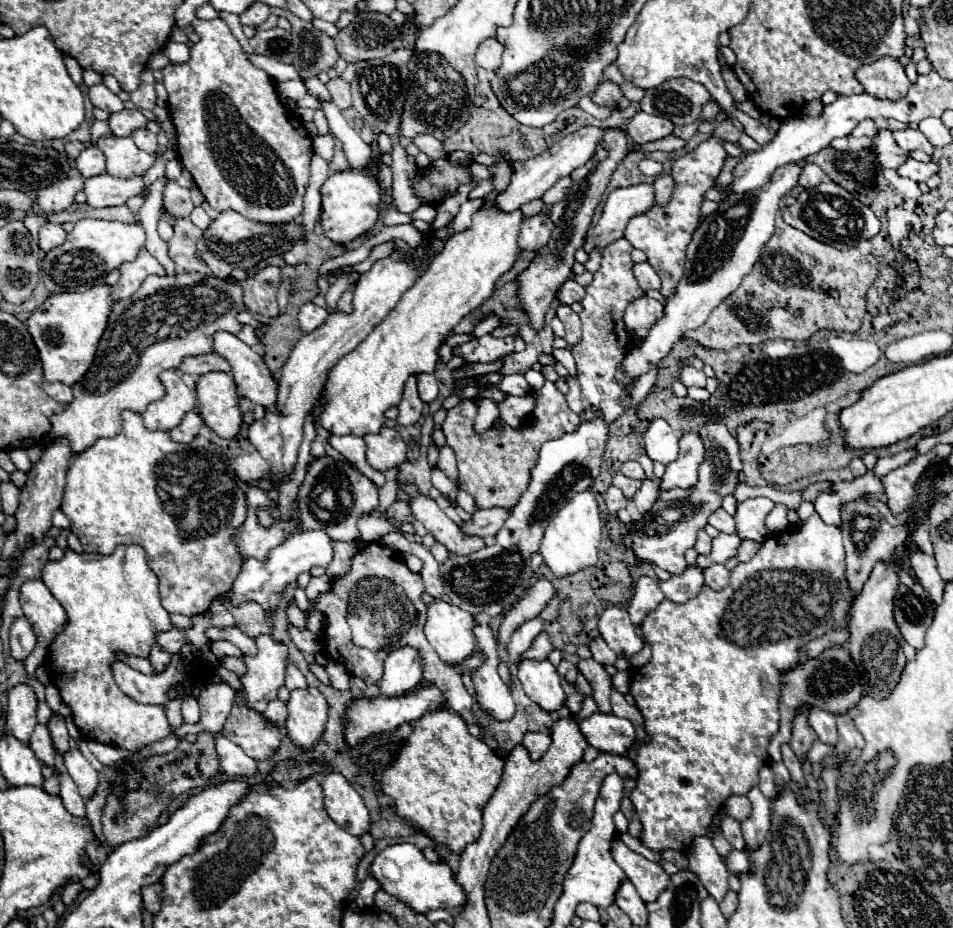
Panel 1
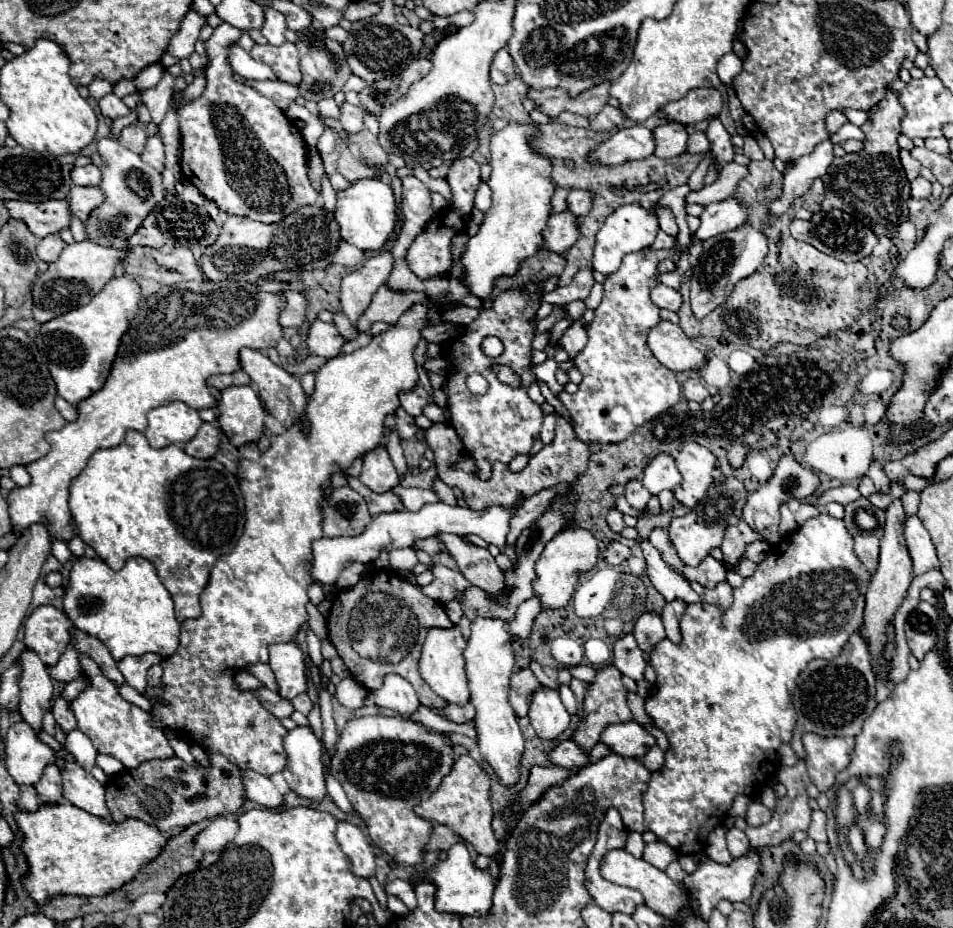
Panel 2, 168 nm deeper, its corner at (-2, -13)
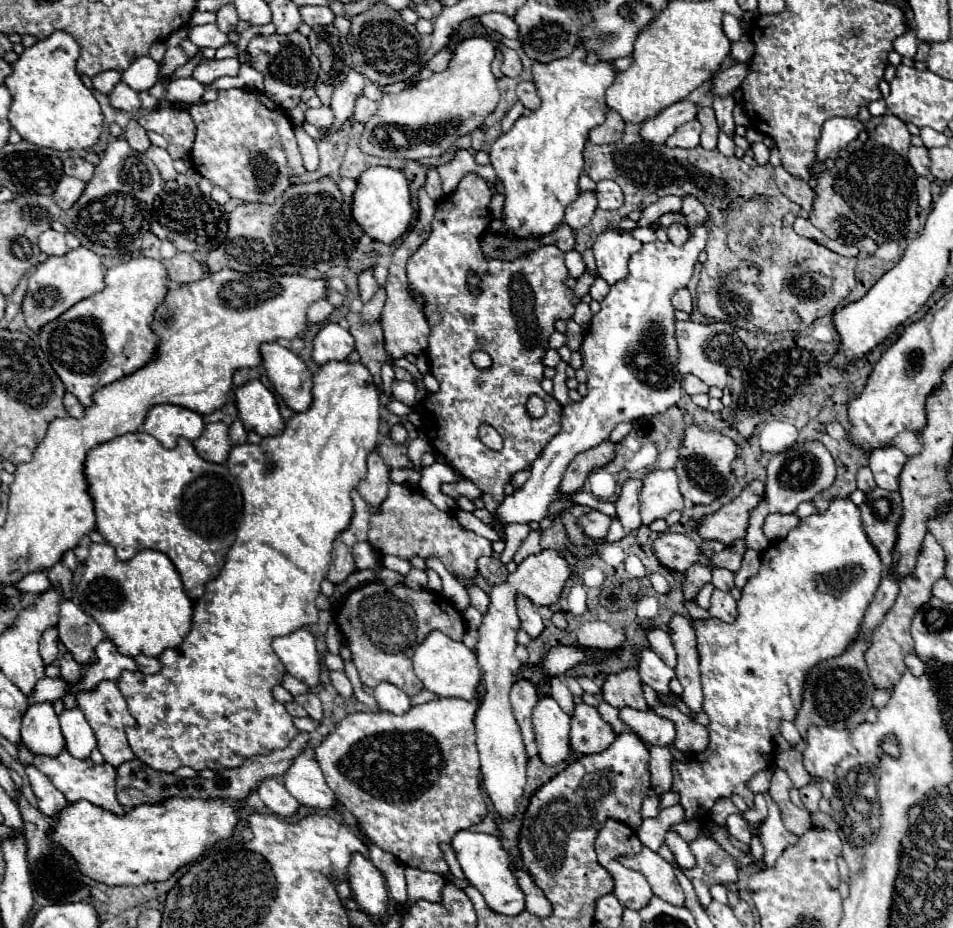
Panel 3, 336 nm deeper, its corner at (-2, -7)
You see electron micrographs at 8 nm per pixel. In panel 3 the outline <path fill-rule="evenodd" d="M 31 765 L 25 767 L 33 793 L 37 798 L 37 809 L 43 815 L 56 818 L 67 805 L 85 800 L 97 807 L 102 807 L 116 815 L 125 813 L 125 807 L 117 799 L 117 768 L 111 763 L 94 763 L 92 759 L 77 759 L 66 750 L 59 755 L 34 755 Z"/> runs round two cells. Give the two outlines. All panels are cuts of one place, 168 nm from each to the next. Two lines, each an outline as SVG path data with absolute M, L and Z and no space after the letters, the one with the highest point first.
M66 748L59 755L34 755L33 759L31 765L36 767L40 774L48 778L52 785L66 796L69 804L85 800L116 815L125 813L125 807L117 799L117 768L111 763L99 764L94 763L92 759L77 759Z
M27 765L25 771L28 780L30 780L33 793L37 798L37 809L43 815L56 818L57 814L69 805L66 796L59 789L56 789L48 778L40 774L40 771L37 771L33 765Z

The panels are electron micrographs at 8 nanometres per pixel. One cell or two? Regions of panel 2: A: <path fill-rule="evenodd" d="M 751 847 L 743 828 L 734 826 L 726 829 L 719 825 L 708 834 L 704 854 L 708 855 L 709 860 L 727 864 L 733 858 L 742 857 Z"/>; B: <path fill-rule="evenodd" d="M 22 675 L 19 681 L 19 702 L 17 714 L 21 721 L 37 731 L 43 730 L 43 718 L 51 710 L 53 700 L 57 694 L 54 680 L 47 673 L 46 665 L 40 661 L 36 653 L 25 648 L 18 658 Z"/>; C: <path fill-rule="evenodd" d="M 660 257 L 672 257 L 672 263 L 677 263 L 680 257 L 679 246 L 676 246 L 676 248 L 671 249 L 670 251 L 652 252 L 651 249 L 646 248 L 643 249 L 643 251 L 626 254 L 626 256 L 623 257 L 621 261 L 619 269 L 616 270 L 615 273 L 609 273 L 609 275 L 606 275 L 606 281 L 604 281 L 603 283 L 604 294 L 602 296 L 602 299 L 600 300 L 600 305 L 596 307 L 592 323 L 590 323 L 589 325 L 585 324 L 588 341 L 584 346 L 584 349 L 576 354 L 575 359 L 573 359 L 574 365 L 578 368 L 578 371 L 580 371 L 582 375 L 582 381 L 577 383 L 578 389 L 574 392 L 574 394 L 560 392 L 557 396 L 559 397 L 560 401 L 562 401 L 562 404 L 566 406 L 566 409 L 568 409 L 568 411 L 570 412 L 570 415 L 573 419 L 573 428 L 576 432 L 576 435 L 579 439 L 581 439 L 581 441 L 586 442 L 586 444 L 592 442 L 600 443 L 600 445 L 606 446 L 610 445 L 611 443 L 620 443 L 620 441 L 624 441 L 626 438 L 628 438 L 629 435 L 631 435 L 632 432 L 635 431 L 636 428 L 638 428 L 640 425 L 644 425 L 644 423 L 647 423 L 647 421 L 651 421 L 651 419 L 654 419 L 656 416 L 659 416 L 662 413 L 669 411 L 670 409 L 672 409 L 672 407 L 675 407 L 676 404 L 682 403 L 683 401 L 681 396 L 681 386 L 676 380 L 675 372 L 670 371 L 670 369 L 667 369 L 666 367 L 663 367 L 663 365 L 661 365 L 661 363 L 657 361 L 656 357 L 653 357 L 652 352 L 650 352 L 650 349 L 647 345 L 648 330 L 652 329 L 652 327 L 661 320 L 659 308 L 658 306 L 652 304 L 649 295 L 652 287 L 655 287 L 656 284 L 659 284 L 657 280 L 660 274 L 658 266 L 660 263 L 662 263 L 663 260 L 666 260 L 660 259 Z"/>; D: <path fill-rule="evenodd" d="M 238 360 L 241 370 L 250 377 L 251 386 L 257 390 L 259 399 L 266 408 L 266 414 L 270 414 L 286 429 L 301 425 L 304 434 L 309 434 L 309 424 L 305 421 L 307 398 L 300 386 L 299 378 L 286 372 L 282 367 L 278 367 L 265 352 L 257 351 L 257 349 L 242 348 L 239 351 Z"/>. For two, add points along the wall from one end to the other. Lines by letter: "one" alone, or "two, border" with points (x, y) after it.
A: two, border (727, 829), (724, 836), (726, 848), (733, 857)
B: one
C: one
D: one

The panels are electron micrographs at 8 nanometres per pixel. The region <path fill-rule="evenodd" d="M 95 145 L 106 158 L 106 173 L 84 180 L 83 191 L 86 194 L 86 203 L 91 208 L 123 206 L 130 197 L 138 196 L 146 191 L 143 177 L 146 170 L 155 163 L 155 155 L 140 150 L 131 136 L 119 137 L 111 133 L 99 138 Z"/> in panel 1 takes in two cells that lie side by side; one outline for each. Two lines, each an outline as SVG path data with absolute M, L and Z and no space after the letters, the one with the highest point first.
M108 134L95 143L106 158L106 173L114 178L130 179L144 177L146 170L153 166L156 156L143 152L131 136L119 137Z
M103 173L85 178L83 191L86 194L86 203L91 208L107 208L125 205L130 197L143 194L146 188L141 176L121 179Z

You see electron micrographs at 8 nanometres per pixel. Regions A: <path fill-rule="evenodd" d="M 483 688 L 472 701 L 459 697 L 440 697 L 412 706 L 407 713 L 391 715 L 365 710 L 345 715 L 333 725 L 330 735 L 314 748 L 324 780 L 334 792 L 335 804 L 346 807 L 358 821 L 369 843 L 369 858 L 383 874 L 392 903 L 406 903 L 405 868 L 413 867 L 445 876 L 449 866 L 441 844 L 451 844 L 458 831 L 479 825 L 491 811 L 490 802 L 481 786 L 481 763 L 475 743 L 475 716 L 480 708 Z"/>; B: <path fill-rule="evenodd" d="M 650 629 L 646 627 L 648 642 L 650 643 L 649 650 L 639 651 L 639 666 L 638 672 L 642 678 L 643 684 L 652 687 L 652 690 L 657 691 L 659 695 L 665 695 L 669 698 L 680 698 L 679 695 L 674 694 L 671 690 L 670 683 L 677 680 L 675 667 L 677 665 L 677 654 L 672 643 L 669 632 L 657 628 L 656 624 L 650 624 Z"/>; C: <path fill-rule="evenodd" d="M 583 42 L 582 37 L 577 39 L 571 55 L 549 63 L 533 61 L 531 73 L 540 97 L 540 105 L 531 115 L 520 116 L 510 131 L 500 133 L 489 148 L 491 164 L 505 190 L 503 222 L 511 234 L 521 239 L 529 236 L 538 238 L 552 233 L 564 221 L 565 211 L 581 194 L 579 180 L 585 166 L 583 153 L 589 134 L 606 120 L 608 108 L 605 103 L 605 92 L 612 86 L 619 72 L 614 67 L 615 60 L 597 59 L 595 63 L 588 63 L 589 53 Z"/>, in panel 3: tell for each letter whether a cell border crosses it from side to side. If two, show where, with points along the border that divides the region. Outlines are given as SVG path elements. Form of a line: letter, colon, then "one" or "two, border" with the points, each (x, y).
A: two, border (369, 842), (373, 842), (391, 853), (405, 867)
B: two, border (649, 650), (652, 650), (674, 669)
C: one

